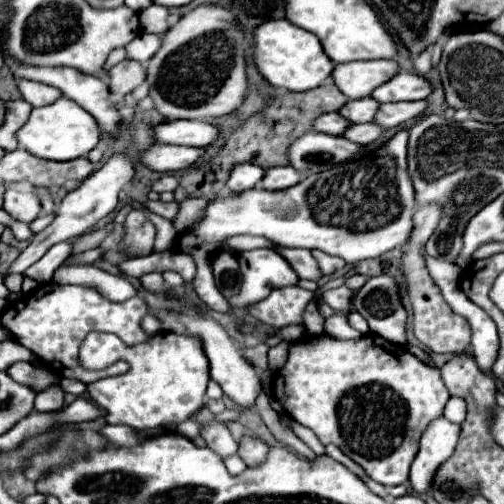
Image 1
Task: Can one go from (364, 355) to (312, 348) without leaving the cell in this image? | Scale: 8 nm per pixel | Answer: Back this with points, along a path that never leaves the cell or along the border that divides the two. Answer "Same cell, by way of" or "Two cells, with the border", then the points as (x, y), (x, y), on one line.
Same cell, by way of (338, 350)

